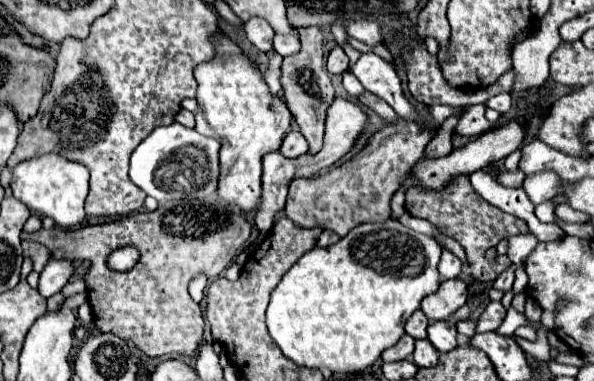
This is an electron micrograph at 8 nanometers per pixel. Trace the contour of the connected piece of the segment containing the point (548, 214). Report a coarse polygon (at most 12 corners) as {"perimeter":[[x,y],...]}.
{"perimeter":[[563,196],[535,208],[541,222],[555,220],[555,206],[565,202]]}

